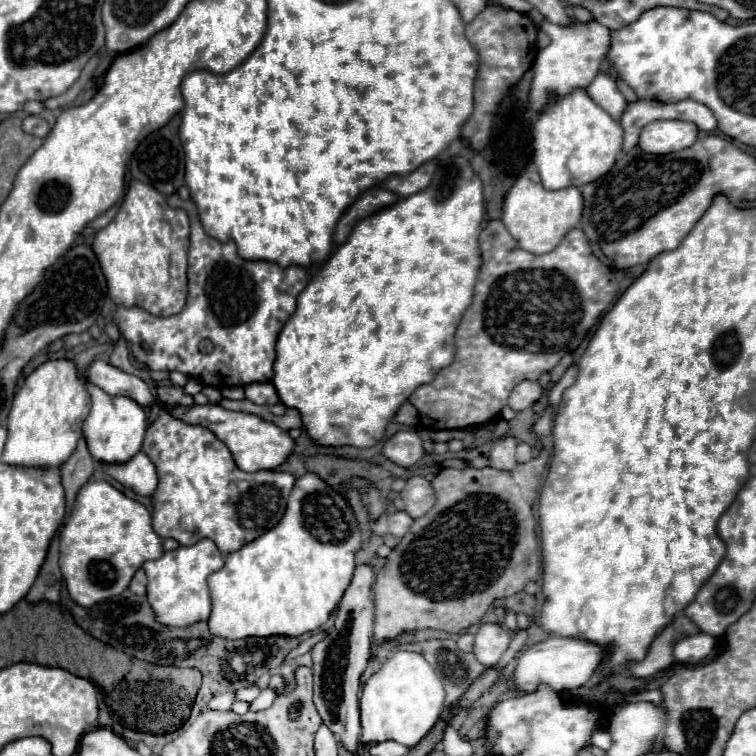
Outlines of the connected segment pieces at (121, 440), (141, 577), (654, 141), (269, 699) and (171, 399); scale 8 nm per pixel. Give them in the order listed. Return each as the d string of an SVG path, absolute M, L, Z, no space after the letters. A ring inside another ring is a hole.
M87 383L87 391L91 395L91 411L83 423L83 435L87 439L87 447L91 457L97 463L119 465L131 461L143 445L145 431L147 431L147 415L145 411L127 397L111 397L103 389Z
M139 569L139 571L133 575L129 589L131 589L135 595L145 595L145 585L147 585L147 579L145 579L145 571L143 571L143 569Z
M655 121L643 127L639 147L645 153L669 155L683 151L695 143L699 129L687 121Z
M267 687L267 689L263 689L263 691L261 691L261 695L259 695L259 697L257 697L251 705L249 705L249 709L251 709L251 711L261 711L261 709L267 709L267 707L273 703L275 695L277 695L277 693L275 693L273 689L269 689L269 687Z
M159 385L157 393L167 403L181 403L181 405L191 405L193 403L193 399L189 395L183 395L183 391L175 385Z

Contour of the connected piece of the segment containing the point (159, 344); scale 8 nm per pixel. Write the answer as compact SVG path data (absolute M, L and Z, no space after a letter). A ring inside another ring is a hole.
M177 193L167 195L167 203L175 209L183 209L191 221L191 245L189 245L189 291L187 305L181 313L171 317L155 317L141 307L119 307L115 313L115 325L131 343L133 355L151 371L181 371L205 387L225 389L225 387L245 387L255 381L271 381L273 361L275 361L275 341L295 313L295 299L307 287L307 273L303 267L291 265L289 271L269 261L245 261L237 255L235 243L219 243L211 239L197 217L197 207L193 201L183 201ZM141 343L149 345L149 353L141 349Z

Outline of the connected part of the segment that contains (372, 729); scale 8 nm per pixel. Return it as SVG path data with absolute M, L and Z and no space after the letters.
M397 651L363 687L361 743L369 747L385 741L397 741L405 747L415 747L439 721L446 703L445 685L425 657L411 651Z

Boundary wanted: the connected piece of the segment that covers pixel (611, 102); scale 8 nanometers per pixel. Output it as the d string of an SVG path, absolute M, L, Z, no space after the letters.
M599 73L585 91L587 91L587 95L589 95L599 107L603 107L613 119L619 119L621 113L623 113L625 107L627 107L627 101L625 101L625 97L621 95L621 91L617 89L615 81L613 81L609 75L605 75L605 73Z

